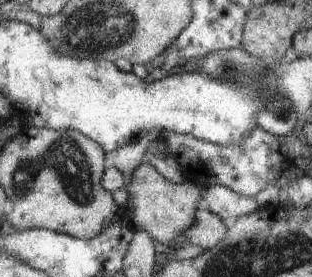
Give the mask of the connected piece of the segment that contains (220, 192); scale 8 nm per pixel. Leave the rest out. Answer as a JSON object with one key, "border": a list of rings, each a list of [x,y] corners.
{"border":[[[214,185],[202,189],[201,195],[209,205],[208,210],[213,215],[217,215],[219,219],[228,222],[241,218],[243,215],[249,215],[259,207],[259,203],[254,197],[245,197],[224,185]]]}

